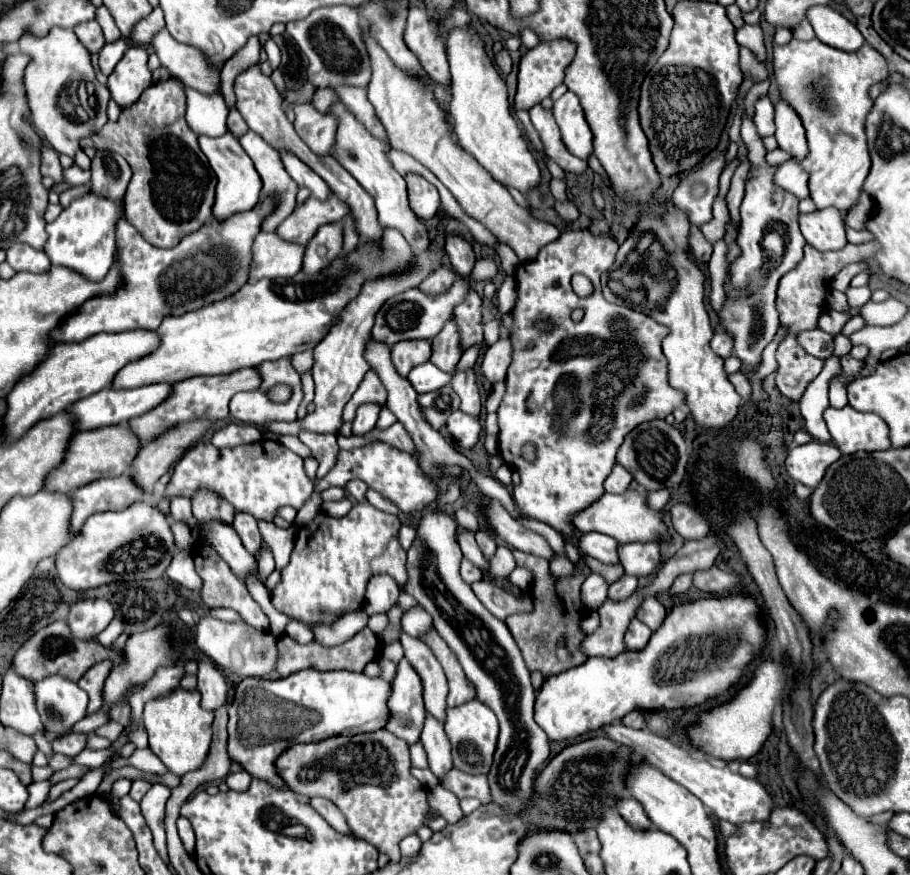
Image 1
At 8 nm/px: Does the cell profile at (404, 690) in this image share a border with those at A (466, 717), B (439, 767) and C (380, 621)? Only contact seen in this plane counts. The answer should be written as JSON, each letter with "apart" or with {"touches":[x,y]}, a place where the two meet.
{"A":"apart","B":{"touches":[422,725]},"C":"apart"}

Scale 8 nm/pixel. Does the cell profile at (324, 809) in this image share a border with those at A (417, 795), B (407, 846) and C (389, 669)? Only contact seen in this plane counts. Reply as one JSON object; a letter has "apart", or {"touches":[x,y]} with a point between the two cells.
{"A":{"touches":[337,807]},"B":"apart","C":"apart"}

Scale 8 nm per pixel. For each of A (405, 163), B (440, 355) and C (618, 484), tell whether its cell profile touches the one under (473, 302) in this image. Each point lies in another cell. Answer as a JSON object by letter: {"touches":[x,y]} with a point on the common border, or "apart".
{"A":"apart","B":{"touches":[458,333]},"C":"apart"}

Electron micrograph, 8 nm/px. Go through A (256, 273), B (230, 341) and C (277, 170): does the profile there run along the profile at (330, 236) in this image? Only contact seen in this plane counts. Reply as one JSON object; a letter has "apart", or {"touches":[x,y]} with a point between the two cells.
{"A":{"touches":[302,258]},"B":{"touches":[320,270]},"C":"apart"}

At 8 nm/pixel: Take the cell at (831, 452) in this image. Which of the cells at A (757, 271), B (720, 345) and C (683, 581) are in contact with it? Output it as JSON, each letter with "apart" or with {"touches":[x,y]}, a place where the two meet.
{"A":"apart","B":"apart","C":"apart"}

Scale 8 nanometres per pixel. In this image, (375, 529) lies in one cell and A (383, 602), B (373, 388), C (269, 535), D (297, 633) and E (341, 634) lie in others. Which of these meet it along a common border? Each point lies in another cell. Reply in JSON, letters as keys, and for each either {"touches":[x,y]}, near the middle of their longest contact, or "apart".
{"A":{"touches":[374,575]},"B":"apart","C":{"touches":[292,548]},"D":{"touches":[301,621]},"E":{"touches":[336,617]}}

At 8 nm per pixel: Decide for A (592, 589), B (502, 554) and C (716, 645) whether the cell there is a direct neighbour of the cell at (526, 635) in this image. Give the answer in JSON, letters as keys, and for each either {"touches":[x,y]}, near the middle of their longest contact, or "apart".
{"A":{"touches":[579,596]},"B":{"touches":[514,557]},"C":{"touches":[566,669]}}

